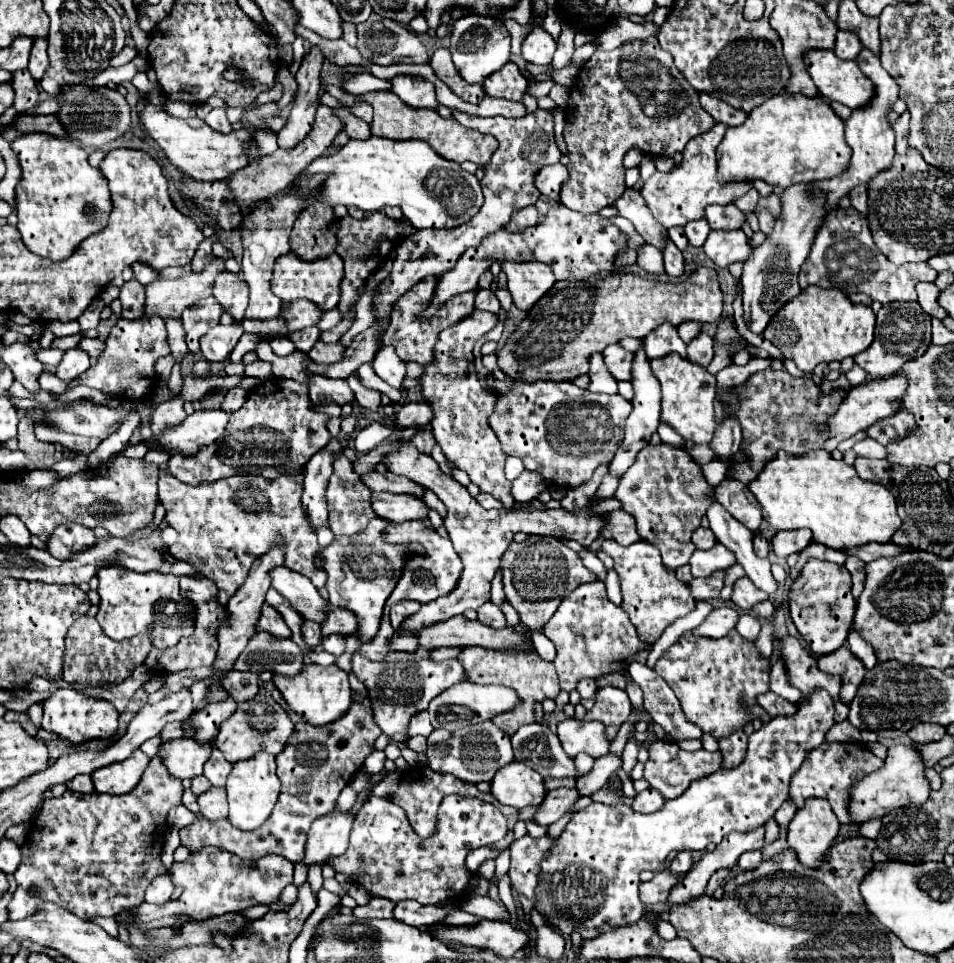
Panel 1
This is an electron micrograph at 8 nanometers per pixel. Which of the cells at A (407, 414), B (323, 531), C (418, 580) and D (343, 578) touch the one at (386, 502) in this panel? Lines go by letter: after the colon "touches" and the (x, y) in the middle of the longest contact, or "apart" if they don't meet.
A: apart
B: apart
C: touches (405, 521)
D: touches (382, 518)

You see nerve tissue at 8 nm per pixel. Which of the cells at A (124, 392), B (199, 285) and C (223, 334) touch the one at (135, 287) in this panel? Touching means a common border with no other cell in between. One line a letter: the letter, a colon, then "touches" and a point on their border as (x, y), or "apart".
A: touches (132, 319)
B: touches (146, 300)
C: apart

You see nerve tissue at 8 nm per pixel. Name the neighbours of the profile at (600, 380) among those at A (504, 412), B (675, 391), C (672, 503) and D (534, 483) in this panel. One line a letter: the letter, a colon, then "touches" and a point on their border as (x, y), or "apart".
A: touches (601, 392)
B: apart
C: apart
D: apart

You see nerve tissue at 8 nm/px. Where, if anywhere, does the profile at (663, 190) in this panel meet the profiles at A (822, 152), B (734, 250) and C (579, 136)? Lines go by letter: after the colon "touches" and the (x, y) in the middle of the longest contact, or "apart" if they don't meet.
A: touches (717, 165)
B: apart
C: touches (696, 136)

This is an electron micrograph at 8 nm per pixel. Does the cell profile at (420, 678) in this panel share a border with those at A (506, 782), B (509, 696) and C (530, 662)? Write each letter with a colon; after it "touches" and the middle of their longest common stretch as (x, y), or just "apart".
A: apart
B: touches (448, 688)
C: touches (463, 668)

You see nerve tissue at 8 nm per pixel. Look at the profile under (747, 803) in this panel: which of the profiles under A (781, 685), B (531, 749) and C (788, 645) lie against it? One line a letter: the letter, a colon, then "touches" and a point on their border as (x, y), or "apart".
A: touches (804, 700)
B: apart
C: touches (824, 691)

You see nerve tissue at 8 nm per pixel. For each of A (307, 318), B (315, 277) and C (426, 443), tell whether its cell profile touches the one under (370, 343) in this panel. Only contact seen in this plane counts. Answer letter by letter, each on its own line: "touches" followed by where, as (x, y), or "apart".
A: apart
B: apart
C: apart

